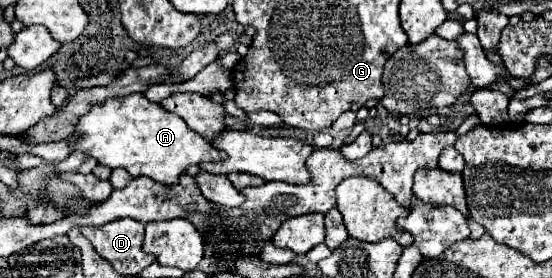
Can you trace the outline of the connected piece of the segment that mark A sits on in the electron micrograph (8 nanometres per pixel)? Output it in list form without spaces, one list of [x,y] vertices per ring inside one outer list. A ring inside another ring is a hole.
[[[132,93],[120,99],[106,99],[100,105],[94,105],[84,119],[78,121],[76,139],[72,149],[80,149],[90,157],[96,157],[98,163],[112,169],[124,167],[132,177],[150,177],[158,183],[174,185],[180,181],[180,175],[190,165],[200,165],[204,161],[224,161],[224,151],[212,147],[208,139],[192,131],[184,119],[164,111],[160,103],[148,101],[142,93]]]

